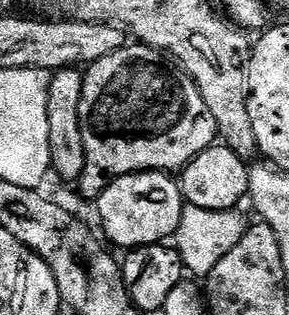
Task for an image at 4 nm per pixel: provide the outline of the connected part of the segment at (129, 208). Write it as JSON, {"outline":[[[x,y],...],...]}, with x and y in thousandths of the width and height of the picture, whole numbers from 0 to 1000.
{"outline":[[[561,543],[446,549],[391,575],[346,616],[332,660],[353,698],[353,727],[367,737],[363,762],[384,781],[412,778],[422,797],[446,797],[599,756],[616,730],[637,641],[619,578],[588,562],[599,559]]]}

